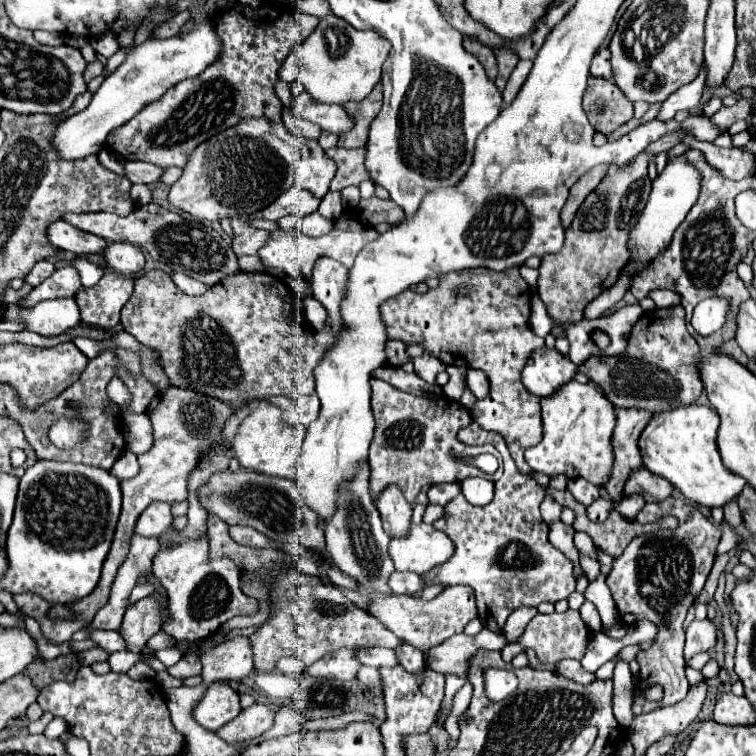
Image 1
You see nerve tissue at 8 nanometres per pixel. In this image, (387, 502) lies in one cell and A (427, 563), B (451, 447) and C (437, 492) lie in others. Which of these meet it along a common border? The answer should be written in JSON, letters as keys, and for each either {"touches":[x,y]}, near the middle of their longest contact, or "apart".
{"A":{"touches":[405,536]},"B":{"touches":[398,490]},"C":"apart"}

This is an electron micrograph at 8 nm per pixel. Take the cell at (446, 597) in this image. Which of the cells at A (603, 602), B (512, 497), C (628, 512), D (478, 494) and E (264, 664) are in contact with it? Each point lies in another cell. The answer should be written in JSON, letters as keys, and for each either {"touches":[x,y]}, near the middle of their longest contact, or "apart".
{"A":"apart","B":{"touches":[473,593]},"C":"apart","D":"apart","E":{"touches":[385,626]}}

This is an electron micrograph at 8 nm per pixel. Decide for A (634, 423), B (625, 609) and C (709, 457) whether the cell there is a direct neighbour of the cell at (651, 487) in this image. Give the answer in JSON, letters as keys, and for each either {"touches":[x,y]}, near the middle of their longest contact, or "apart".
{"A":{"touches":[629,478]},"B":{"touches":[658,501]},"C":{"touches":[661,477]}}

